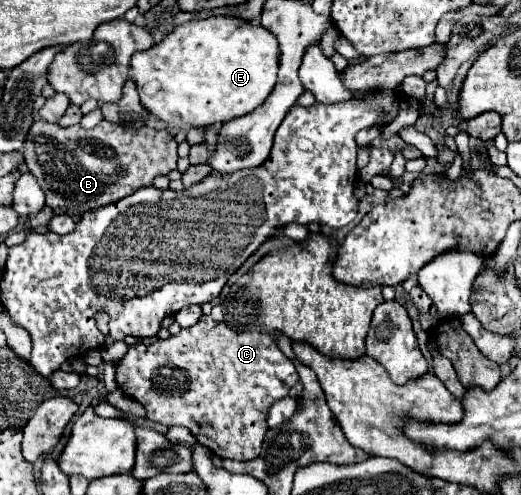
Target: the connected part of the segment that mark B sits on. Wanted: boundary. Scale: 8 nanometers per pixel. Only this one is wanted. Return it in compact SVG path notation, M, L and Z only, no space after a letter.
M37 118L23 144L29 172L37 178L55 214L81 218L83 212L113 204L139 188L151 186L155 176L167 176L177 168L177 142L165 130L127 128L103 120L93 130L81 126L63 128Z

